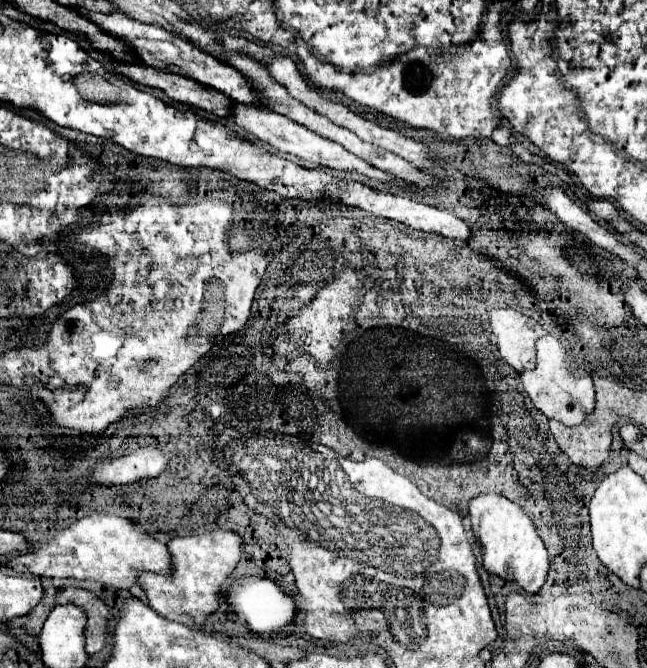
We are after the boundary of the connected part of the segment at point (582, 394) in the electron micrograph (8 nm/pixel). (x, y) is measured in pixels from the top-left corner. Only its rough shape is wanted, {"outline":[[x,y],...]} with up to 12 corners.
{"outline":[[539,338],[537,364],[519,374],[531,402],[565,426],[595,408],[587,372],[567,350]]}

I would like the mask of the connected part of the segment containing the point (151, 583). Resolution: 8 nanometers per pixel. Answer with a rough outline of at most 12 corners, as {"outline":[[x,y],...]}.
{"outline":[[241,536],[167,542],[173,572],[137,584],[167,620],[205,624],[241,558]]}

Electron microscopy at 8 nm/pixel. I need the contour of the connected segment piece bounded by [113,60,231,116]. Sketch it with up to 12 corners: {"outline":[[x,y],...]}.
{"outline":[[145,64],[113,66],[139,84],[177,102],[229,116],[231,100],[187,76]]}

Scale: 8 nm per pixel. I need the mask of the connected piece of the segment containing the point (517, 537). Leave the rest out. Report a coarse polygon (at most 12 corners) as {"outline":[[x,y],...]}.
{"outline":[[503,494],[469,502],[483,566],[539,592],[549,554]]}

